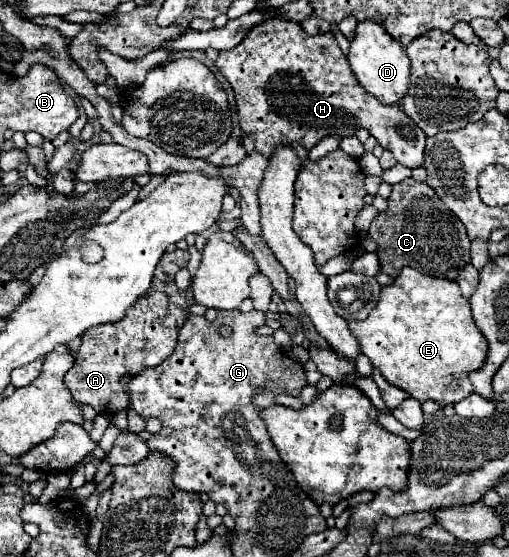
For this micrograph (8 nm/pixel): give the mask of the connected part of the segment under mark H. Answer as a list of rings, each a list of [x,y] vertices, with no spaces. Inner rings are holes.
[[[271,16],[255,24],[233,50],[219,52],[215,66],[235,92],[241,134],[251,136],[255,152],[265,158],[277,146],[299,142],[311,150],[325,136],[345,138],[365,128],[383,148],[395,152],[393,156],[403,166],[423,164],[423,130],[399,104],[385,106],[363,90],[331,32],[309,36],[299,22]],[[323,46],[327,52],[321,52]]]

